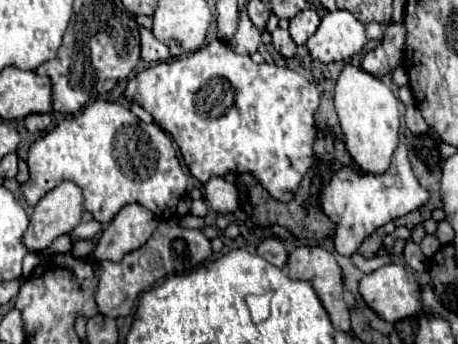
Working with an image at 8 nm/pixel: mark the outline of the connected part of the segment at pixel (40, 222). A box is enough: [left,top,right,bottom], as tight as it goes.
[23,182,83,252]

